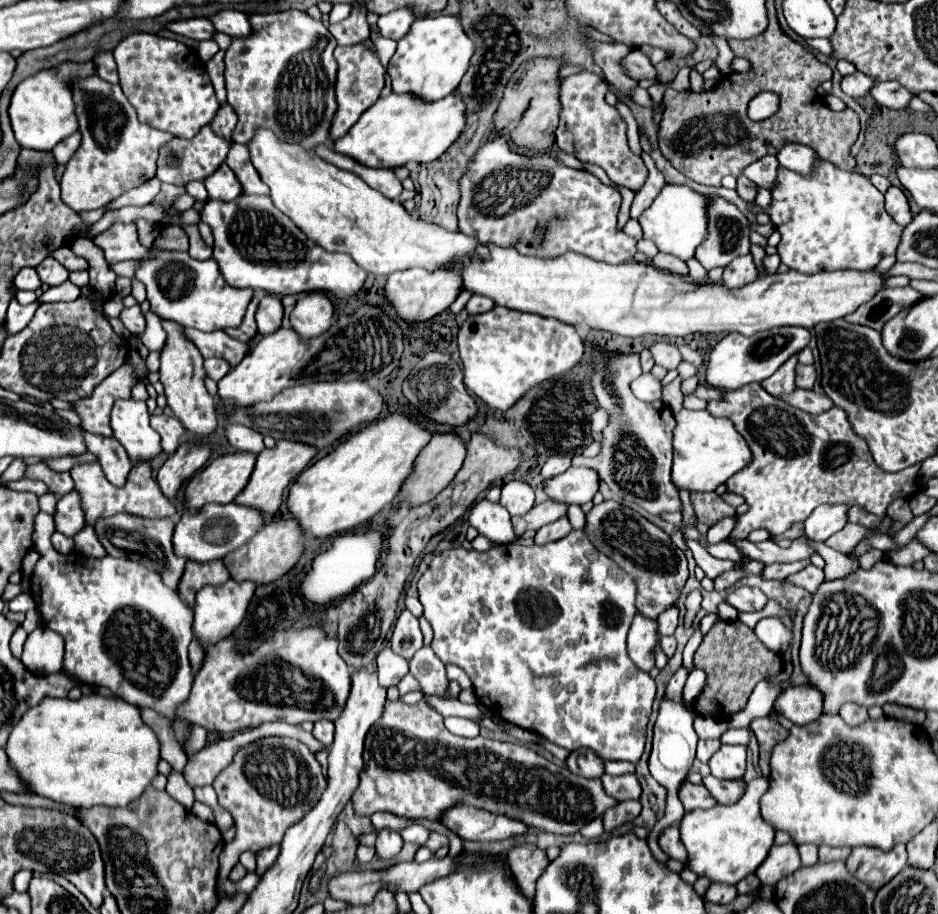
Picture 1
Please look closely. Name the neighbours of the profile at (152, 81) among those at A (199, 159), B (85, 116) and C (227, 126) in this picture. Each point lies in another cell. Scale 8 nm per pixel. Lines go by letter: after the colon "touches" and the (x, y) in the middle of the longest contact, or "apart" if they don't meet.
A: touches (194, 134)
B: touches (138, 116)
C: touches (214, 114)

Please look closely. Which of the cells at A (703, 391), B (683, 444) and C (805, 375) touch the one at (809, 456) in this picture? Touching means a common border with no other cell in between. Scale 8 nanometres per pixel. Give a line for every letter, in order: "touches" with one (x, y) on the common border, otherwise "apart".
A: touches (716, 398)
B: touches (740, 435)
C: apart

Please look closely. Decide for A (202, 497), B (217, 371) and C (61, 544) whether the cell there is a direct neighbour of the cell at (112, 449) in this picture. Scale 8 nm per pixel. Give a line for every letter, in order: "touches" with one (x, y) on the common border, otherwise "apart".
A: apart
B: apart
C: apart

